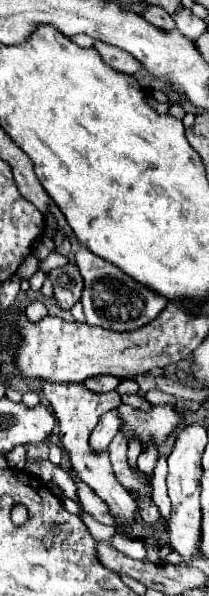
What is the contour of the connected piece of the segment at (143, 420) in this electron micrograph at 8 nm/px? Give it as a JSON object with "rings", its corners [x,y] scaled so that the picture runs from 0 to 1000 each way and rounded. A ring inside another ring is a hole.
{"rings":[[[579,678],[560,688],[569,688],[579,701],[598,705],[579,721],[608,728],[608,735],[627,728],[665,728],[684,748],[722,735],[751,745],[770,745],[799,735],[799,728],[856,711],[856,698],[828,688],[828,681],[732,681],[722,691],[684,691],[684,688],[646,688],[608,678]]]}

